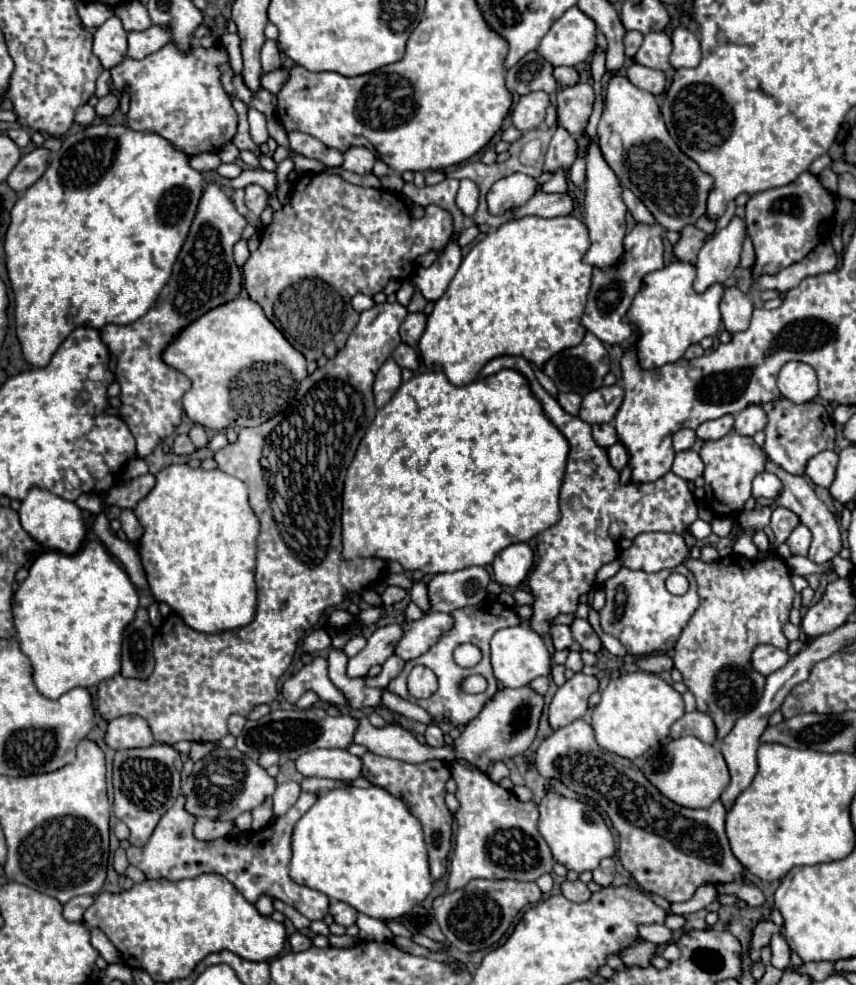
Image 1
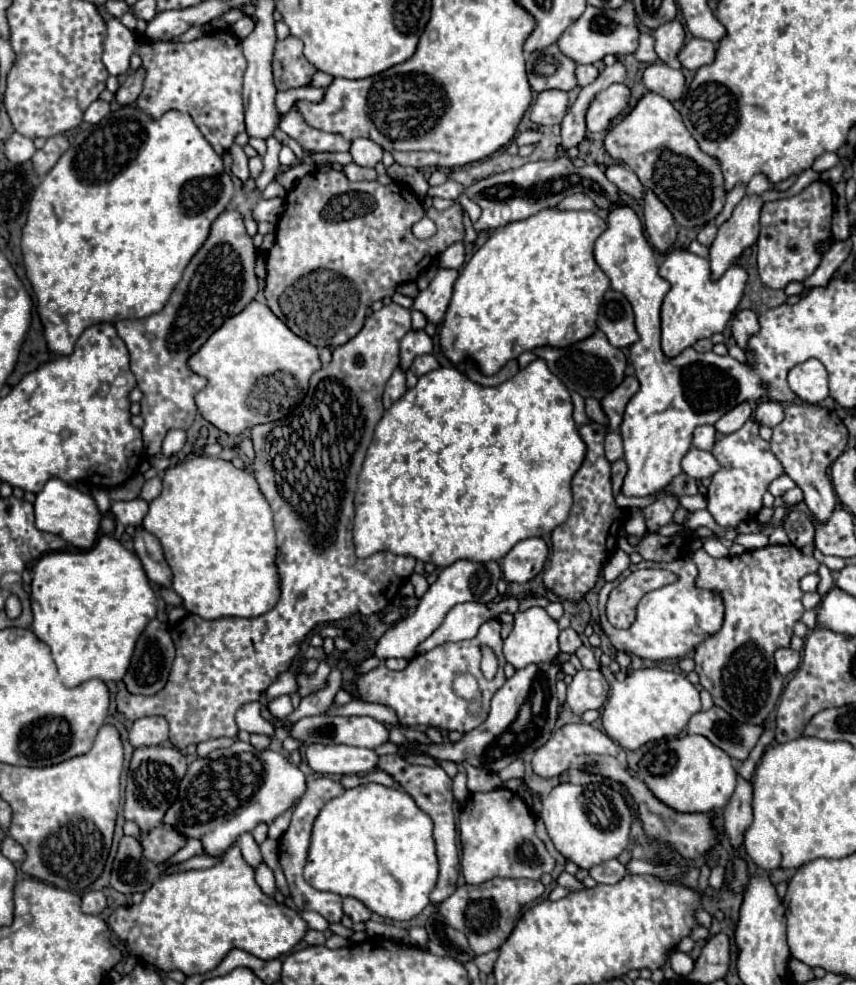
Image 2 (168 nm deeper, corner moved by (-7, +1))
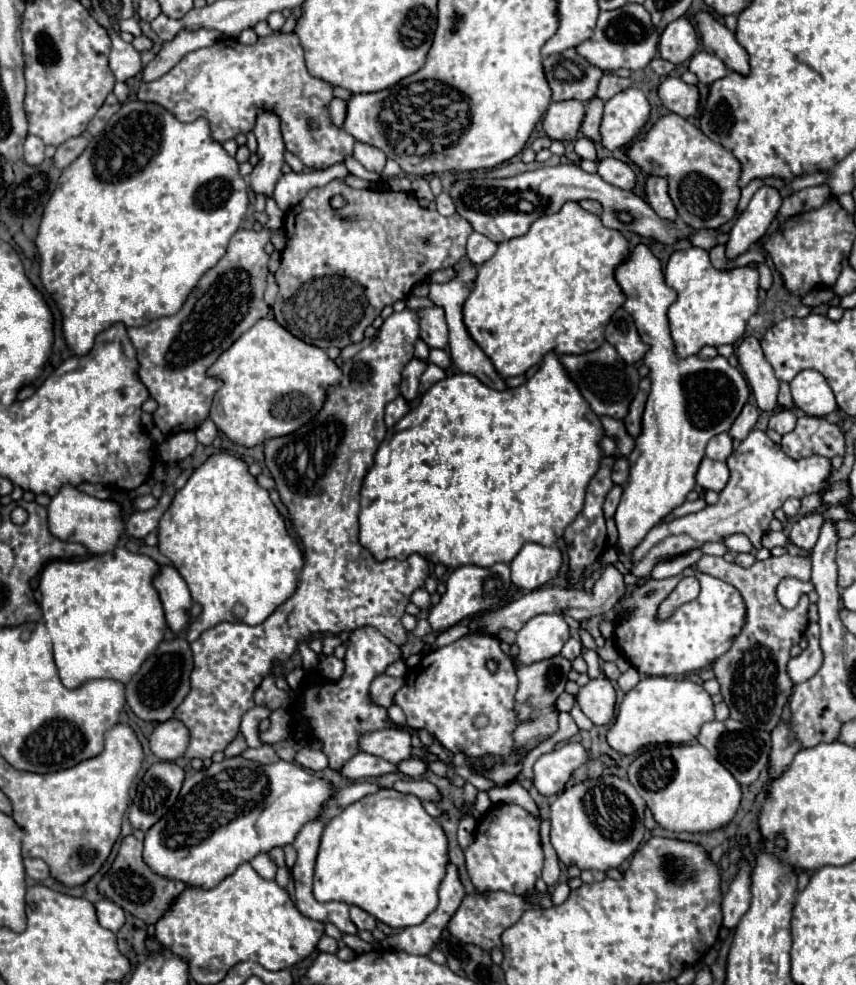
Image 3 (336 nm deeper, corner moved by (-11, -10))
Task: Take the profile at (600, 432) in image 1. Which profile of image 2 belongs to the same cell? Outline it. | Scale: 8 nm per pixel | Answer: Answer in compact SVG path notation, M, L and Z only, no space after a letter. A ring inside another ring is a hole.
M608 433L606 435L606 459L610 463L618 461L624 457L624 449L622 449L622 437L618 433Z

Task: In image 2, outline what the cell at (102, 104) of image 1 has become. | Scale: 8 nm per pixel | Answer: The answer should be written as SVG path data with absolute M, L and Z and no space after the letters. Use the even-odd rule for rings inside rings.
M140 67L136 71L132 71L128 75L128 79L120 85L120 89L116 91L116 101L120 105L130 105L138 99L140 91L142 91L142 81L144 81L144 75L146 75L146 69Z

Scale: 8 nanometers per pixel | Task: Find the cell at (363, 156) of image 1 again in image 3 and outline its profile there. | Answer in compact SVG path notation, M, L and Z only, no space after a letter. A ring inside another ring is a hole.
M356 142L354 144L354 158L366 170L374 170L374 172L382 172L384 170L384 164L386 164L386 156L378 148L368 146L368 144L362 144L362 142Z

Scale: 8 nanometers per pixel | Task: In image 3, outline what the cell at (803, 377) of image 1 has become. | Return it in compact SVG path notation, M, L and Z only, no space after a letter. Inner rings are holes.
M802 370L792 382L792 400L808 416L828 416L836 410L836 398L826 378L816 370Z

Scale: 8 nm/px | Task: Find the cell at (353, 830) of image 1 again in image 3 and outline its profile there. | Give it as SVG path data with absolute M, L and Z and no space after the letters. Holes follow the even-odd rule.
M382 788L376 794L368 794L366 798L346 806L346 810L326 824L314 870L314 898L318 902L338 900L360 906L390 928L416 926L422 924L438 906L438 888L446 874L446 862L448 840L440 822L426 814L416 796Z

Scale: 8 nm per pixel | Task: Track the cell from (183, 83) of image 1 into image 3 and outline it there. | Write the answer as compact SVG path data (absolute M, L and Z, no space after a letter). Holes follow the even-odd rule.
M274 32L272 36L266 38L258 38L258 42L250 46L240 44L236 38L218 40L214 46L186 54L168 74L164 74L154 82L140 84L138 90L138 100L156 102L182 122L194 122L196 118L206 118L210 122L212 140L220 144L236 138L238 134L248 134L254 128L256 114L262 108L274 110L278 116L282 116L282 134L284 134L286 150L296 154L304 162L304 166L312 170L322 170L344 162L348 156L352 156L352 146L356 142L354 138L350 138L350 134L346 134L342 128L336 128L330 122L324 106L326 102L330 102L330 98L334 98L332 86L308 74L304 64L304 50L300 46L298 36L280 34L280 32Z

